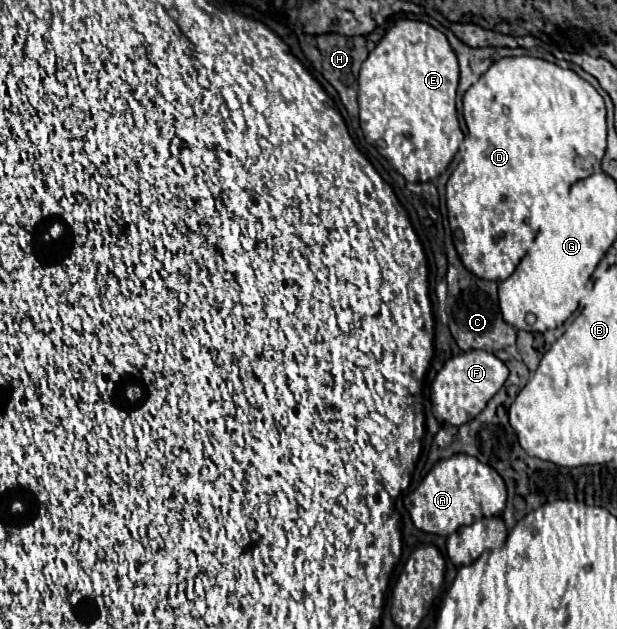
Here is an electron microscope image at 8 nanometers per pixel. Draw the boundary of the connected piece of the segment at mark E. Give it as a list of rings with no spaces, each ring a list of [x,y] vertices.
[[[398,20],[364,60],[358,76],[359,121],[364,138],[406,181],[436,179],[460,150],[456,88],[456,54],[448,38],[424,22]]]

